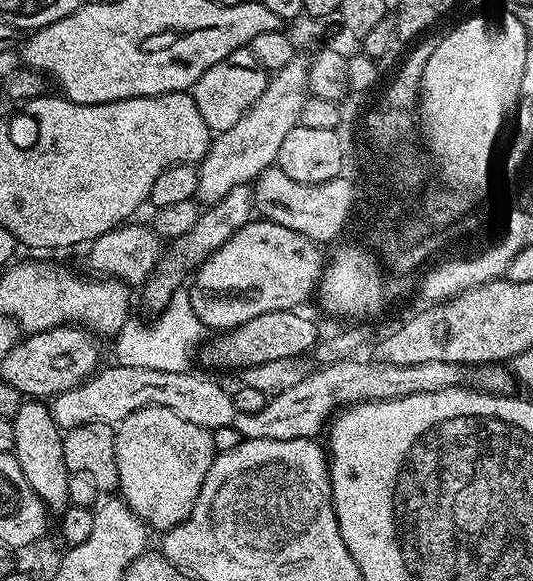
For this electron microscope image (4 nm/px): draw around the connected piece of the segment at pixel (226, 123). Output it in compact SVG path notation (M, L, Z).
M240 49L229 53L225 61L217 61L213 69L205 69L193 88L195 104L205 121L205 125L213 133L228 131L245 117L245 113L259 100L261 93L267 88L269 73L253 57L250 49Z

